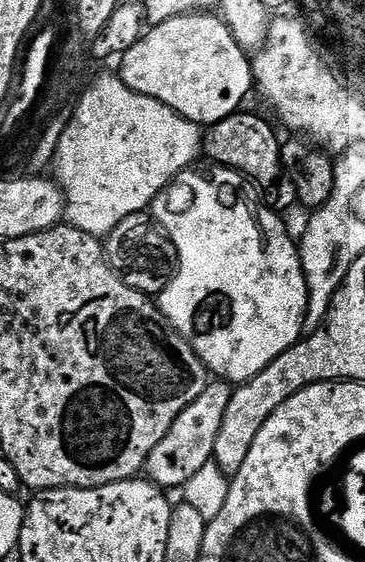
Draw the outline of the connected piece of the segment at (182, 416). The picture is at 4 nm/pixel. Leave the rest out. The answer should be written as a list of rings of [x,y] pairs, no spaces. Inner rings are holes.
[[[224,381],[210,382],[200,397],[194,403],[189,403],[183,413],[179,413],[163,441],[155,445],[147,460],[147,475],[152,482],[162,489],[184,488],[189,480],[210,466],[214,458],[215,441],[219,437],[219,429],[233,392],[234,388]]]

